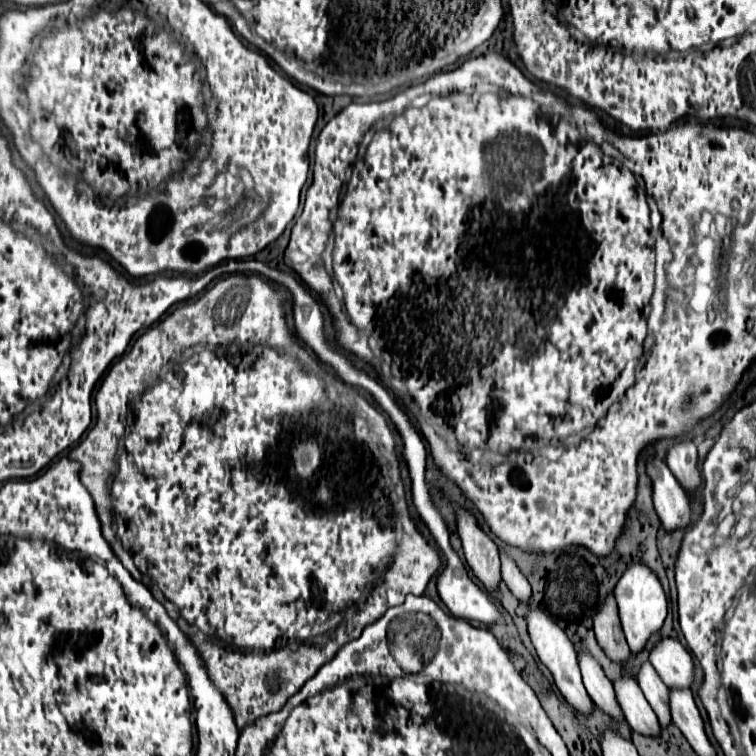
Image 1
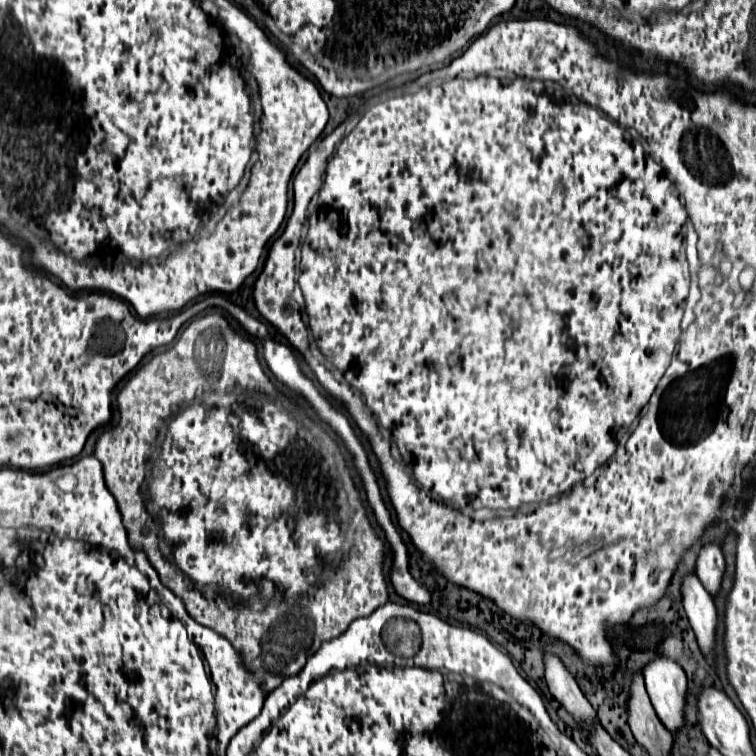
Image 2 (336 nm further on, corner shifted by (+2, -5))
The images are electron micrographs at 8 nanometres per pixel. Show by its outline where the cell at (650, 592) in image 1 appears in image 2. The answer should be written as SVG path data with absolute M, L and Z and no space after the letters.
M654 656L644 668L644 682L652 706L662 720L662 724L676 734L682 726L682 710L686 698L686 674L676 664L676 660L668 660L666 656Z

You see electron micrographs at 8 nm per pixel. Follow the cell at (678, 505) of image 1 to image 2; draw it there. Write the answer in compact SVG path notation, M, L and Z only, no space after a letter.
M694 572L684 576L680 584L680 596L682 596L682 606L686 610L690 626L698 638L700 650L706 658L710 658L712 646L714 646L714 630L716 630L714 600Z

